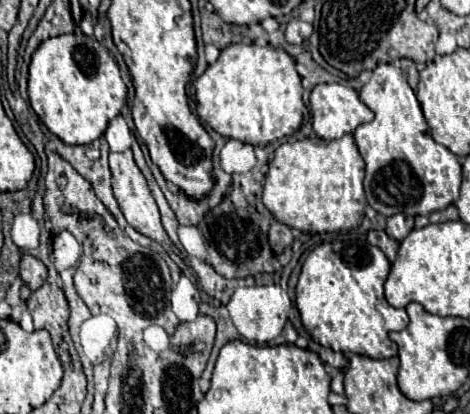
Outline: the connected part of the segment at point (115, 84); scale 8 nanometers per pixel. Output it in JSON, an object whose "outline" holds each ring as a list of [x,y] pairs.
{"outline":[[[85,34],[45,40],[29,66],[29,100],[41,122],[65,144],[91,144],[99,140],[109,122],[127,102],[127,86],[109,52]]]}

